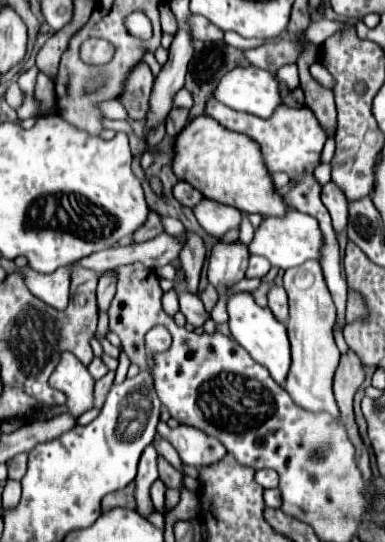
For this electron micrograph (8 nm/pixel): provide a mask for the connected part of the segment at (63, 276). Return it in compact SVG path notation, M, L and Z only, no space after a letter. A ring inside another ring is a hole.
M66 265L52 273L38 273L30 267L24 267L24 269L20 269L20 273L24 273L26 285L36 297L40 297L44 303L48 303L56 309L64 309L68 305L70 267L72 265Z

